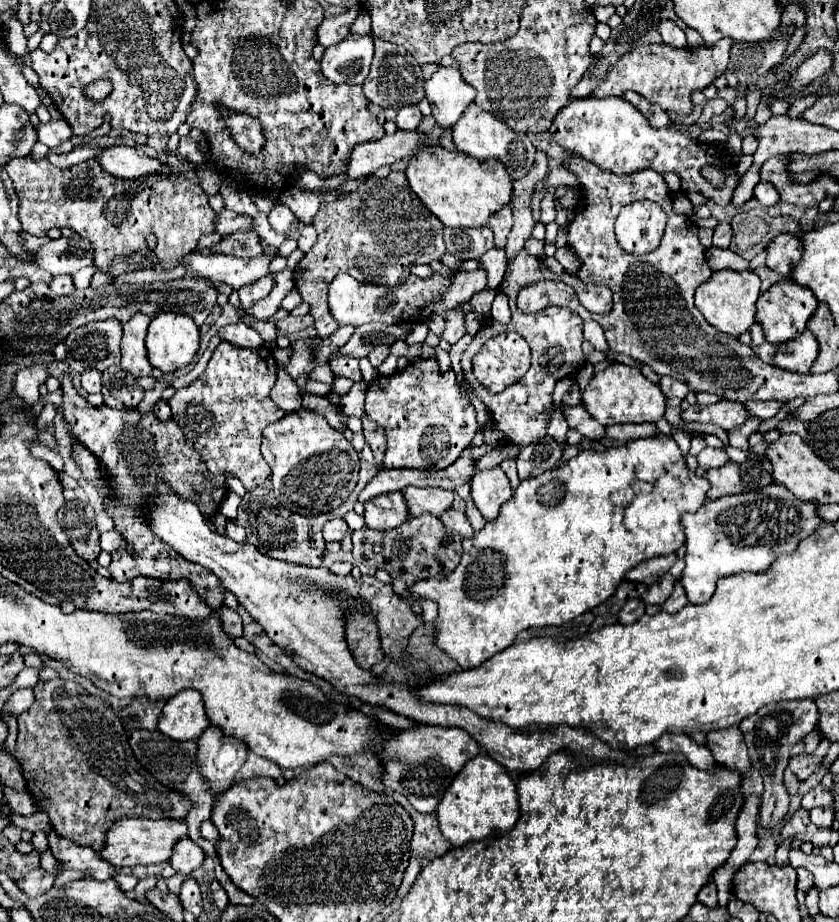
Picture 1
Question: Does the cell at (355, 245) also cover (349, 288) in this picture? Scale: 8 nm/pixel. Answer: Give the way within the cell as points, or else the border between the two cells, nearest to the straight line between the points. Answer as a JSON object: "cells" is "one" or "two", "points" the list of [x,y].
{"cells":"two","points":[[339,325],[336,321],[333,321],[329,313],[329,306],[327,305],[327,289],[330,282],[338,274],[348,273],[361,283],[389,288]]}

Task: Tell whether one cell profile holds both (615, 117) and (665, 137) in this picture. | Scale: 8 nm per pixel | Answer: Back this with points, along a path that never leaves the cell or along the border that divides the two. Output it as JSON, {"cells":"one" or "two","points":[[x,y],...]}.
{"cells":"one","points":[[613,118],[631,139],[655,136]]}

